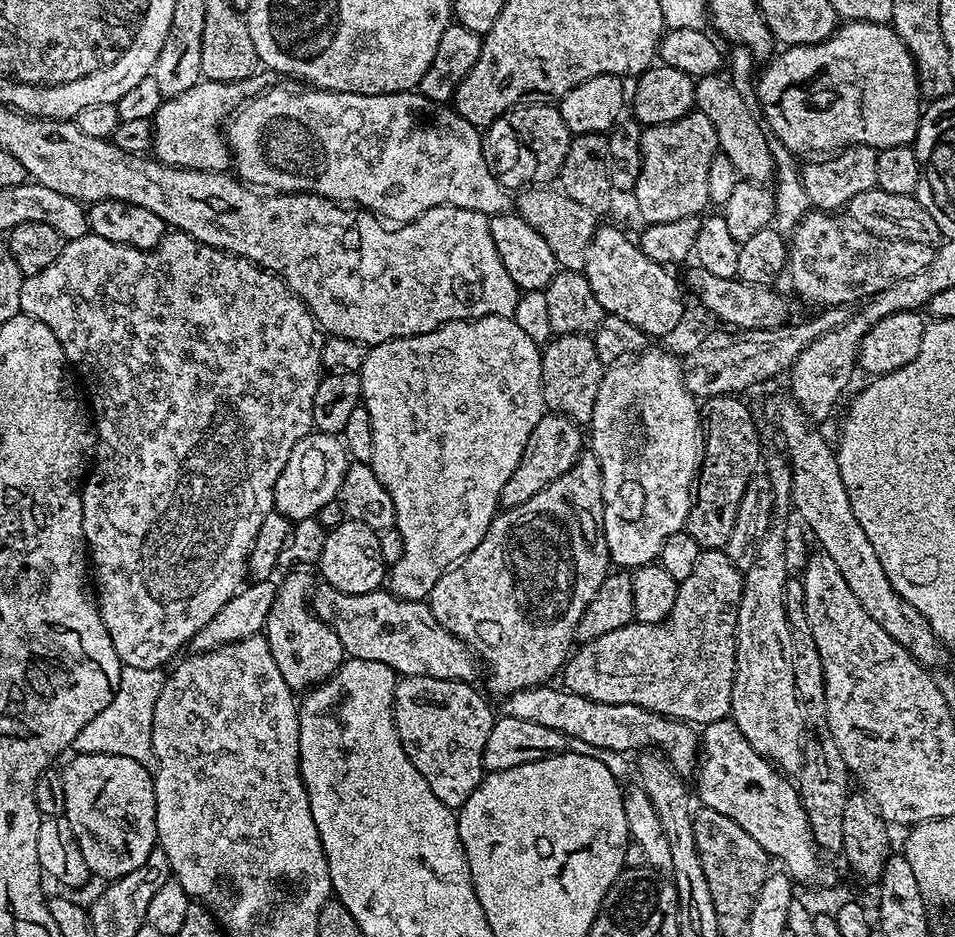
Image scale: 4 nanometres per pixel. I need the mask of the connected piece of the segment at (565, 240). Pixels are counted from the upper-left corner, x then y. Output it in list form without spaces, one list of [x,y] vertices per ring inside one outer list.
[[[536,186],[533,192],[524,192],[520,197],[515,197],[514,208],[527,224],[534,226],[542,238],[546,238],[546,246],[550,246],[557,265],[570,272],[583,272],[584,259],[588,243],[598,227],[598,217],[586,210],[586,206],[578,206],[574,198],[557,190],[552,186]]]

